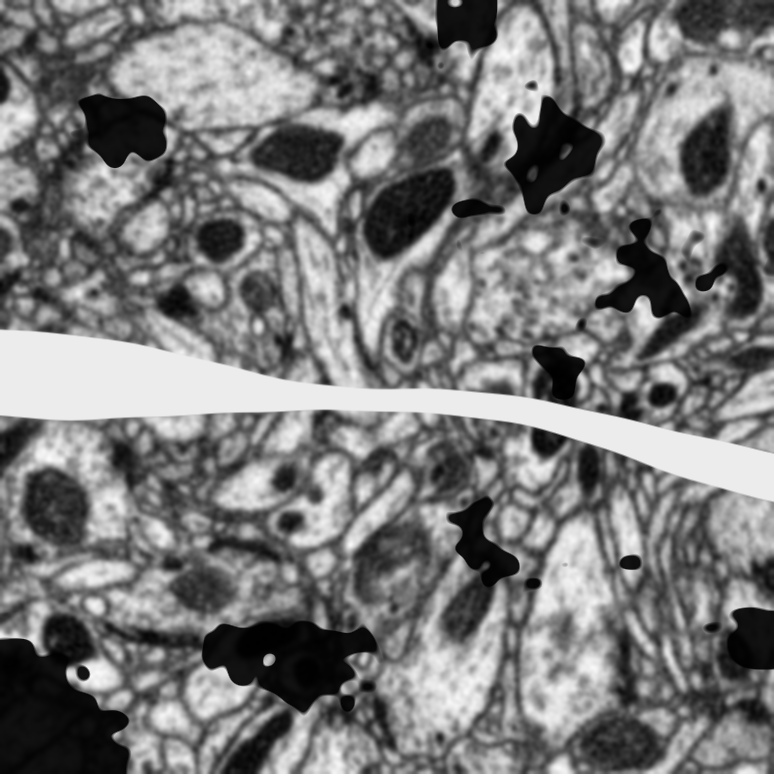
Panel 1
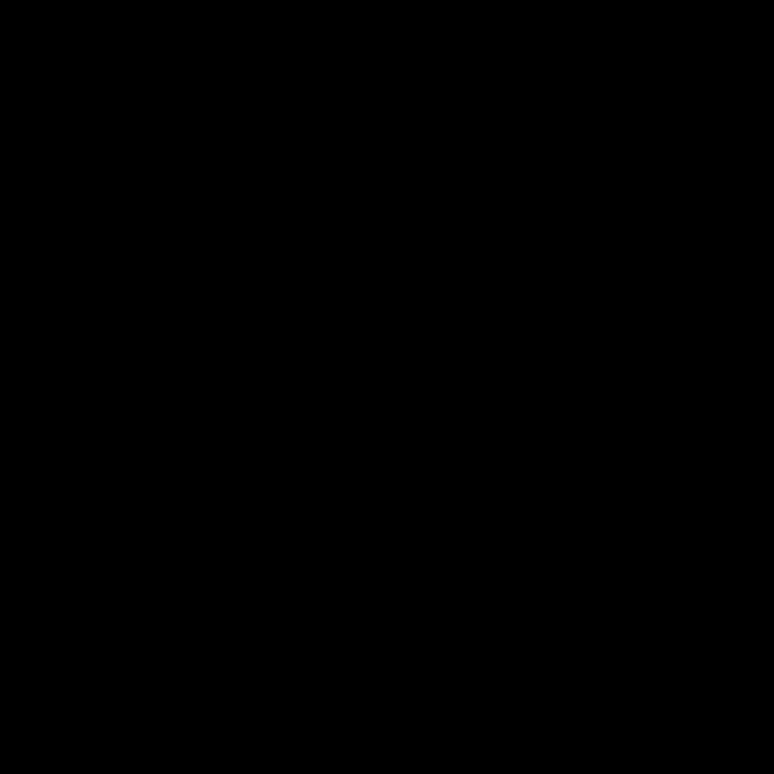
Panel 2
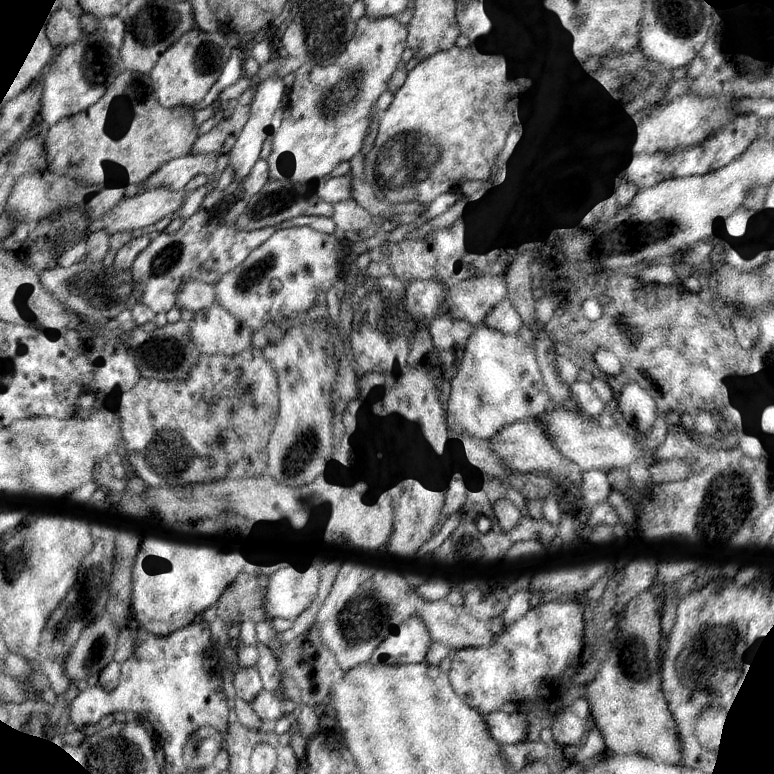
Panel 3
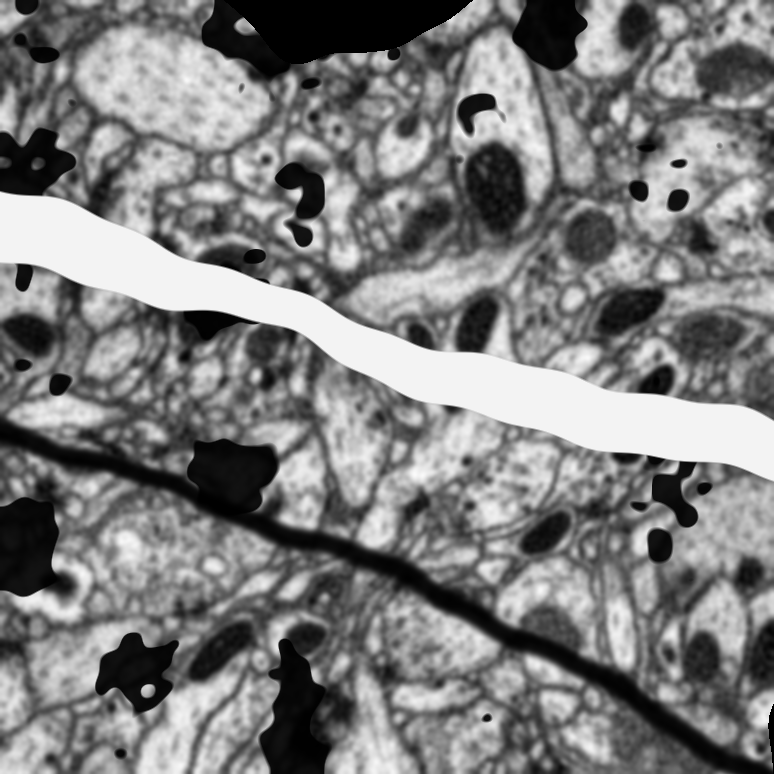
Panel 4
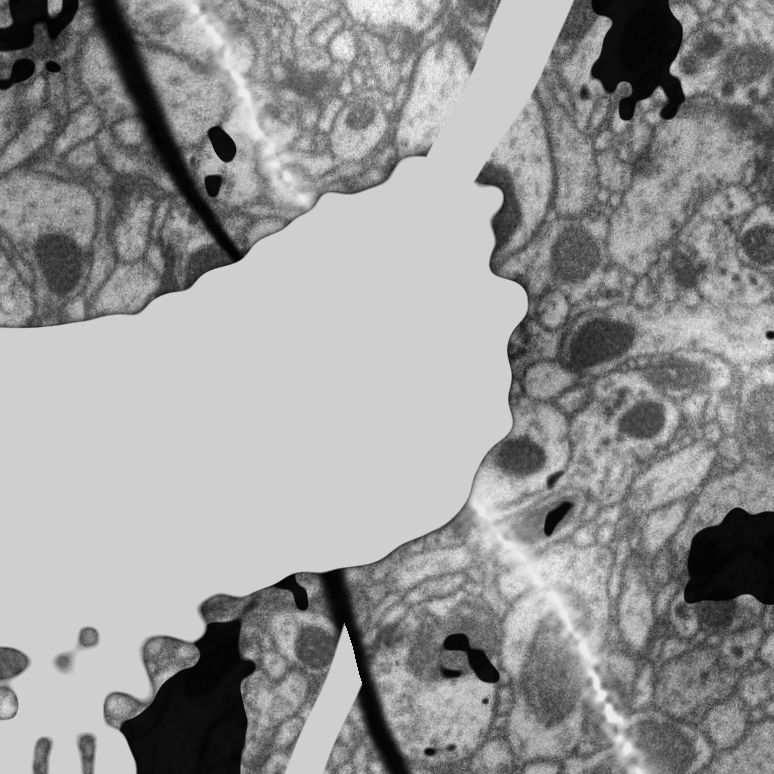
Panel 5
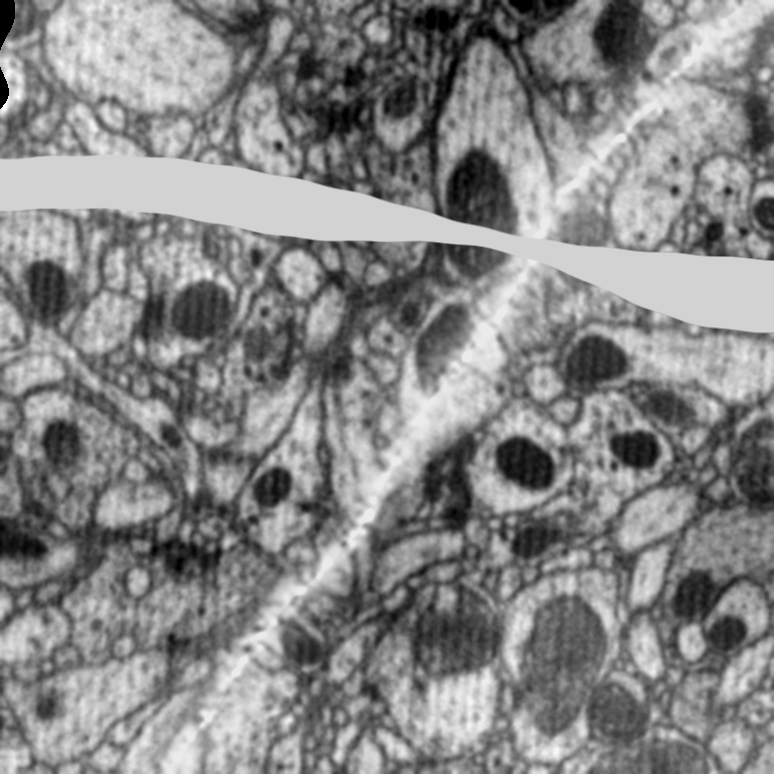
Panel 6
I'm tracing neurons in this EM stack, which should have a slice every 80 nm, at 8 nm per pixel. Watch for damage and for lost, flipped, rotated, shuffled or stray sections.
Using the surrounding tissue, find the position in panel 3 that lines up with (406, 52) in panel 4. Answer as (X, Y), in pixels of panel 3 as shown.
(229, 666)

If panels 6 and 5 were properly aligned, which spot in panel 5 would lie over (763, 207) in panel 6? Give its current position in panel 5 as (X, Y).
(754, 237)

